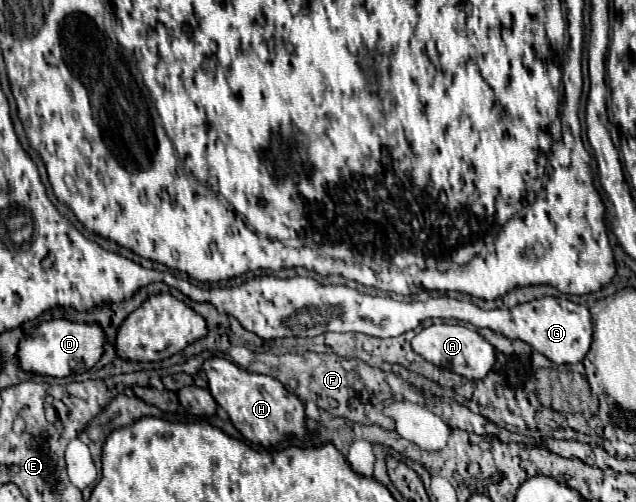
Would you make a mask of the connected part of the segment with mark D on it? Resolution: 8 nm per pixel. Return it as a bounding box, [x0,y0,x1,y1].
[18,318,106,378]

